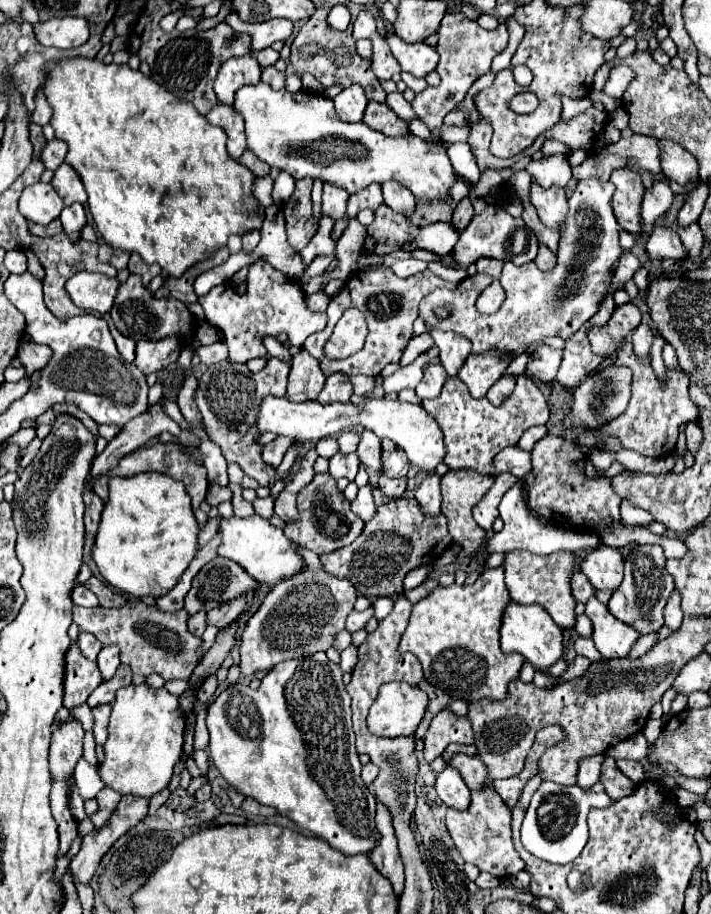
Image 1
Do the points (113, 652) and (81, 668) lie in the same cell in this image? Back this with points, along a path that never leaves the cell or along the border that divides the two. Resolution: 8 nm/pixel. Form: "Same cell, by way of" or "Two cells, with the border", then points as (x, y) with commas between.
Two cells, with the border (96, 660), (98, 665), (98, 672), (101, 672), (104, 681)

